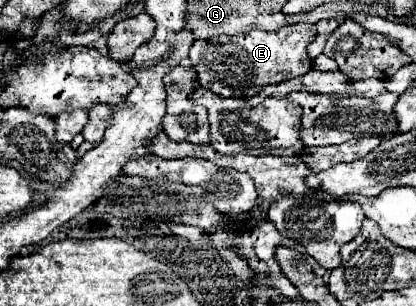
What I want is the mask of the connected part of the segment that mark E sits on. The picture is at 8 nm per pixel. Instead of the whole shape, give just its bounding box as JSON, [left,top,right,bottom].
[190,23,316,99]

